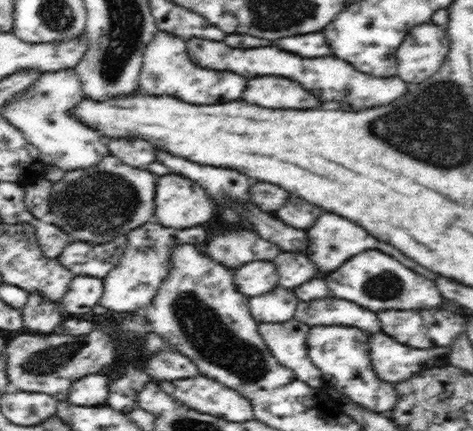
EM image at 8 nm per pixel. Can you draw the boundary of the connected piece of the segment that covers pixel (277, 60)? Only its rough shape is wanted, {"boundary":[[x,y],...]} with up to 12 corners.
{"boundary":[[191,38],[201,67],[283,75],[321,101],[369,109],[407,91],[398,74],[371,77],[336,57],[277,47],[231,49]]}

